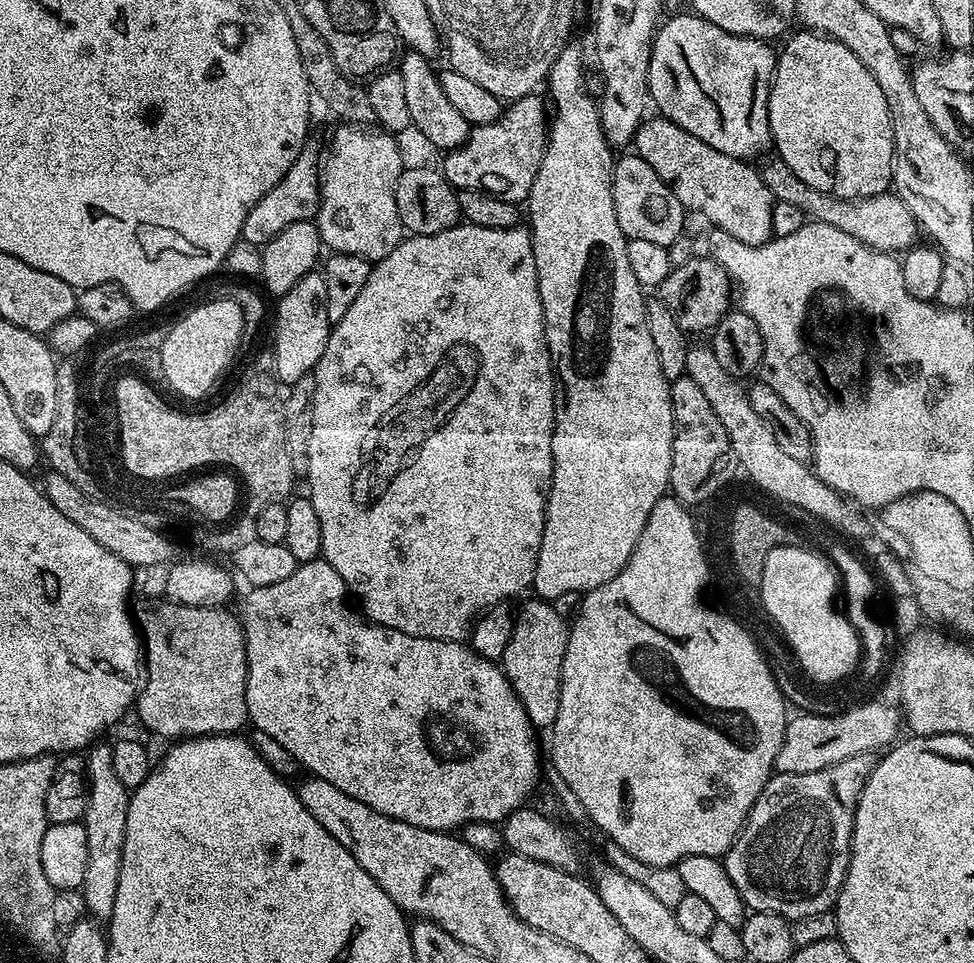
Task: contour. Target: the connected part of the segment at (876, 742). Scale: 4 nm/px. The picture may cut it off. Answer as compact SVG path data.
M860 704L849 712L840 710L835 715L796 715L789 719L782 750L778 750L775 767L777 773L789 772L792 776L810 774L814 770L834 766L851 756L873 754L872 752L876 751L879 753L901 735L899 734L900 724L902 728L901 713L897 709L895 712L888 704Z

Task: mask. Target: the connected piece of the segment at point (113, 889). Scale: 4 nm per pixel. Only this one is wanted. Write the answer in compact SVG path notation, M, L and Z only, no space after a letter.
M96 742L87 749L88 805L82 821L86 830L86 878L82 885L87 915L97 922L112 919L114 894L118 894L118 874L122 870L122 842L126 836L126 810L130 790L122 786L114 771L112 744Z

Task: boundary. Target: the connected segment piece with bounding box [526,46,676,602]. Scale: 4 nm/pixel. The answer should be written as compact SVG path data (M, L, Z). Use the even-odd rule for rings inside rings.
M575 46L561 50L560 57L548 72L546 88L552 91L552 100L556 103L556 116L554 112L548 134L548 147L542 158L542 166L534 178L534 186L528 195L526 207L532 215L530 231L534 266L538 274L538 294L544 311L544 333L548 343L548 353L552 355L554 372L562 389L562 403L559 405L556 425L552 431L552 488L548 491L548 509L544 515L542 546L531 587L536 588L535 595L539 599L553 602L559 595L568 594L570 591L590 592L593 588L613 580L628 565L630 554L646 526L646 518L650 518L650 510L654 510L656 503L669 491L668 479L672 465L676 423L670 402L670 381L662 374L662 366L658 362L658 350L654 350L654 338L650 338L650 330L646 326L646 292L640 287L638 278L634 278L634 270L630 270L630 262L626 259L626 246L629 239L622 234L618 226L618 218L614 214L612 197L614 148L604 136L600 125L600 105L594 96L592 100L587 86L584 85L584 60Z

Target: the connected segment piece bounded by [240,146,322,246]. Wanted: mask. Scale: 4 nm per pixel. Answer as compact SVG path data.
M312 146L304 147L298 158L294 158L294 166L286 170L282 182L278 182L278 186L274 186L274 190L270 190L270 194L261 198L254 206L254 210L250 210L240 231L243 240L263 246L282 230L286 230L286 226L299 220L312 220L319 210L321 169L318 158L316 162L316 152Z

